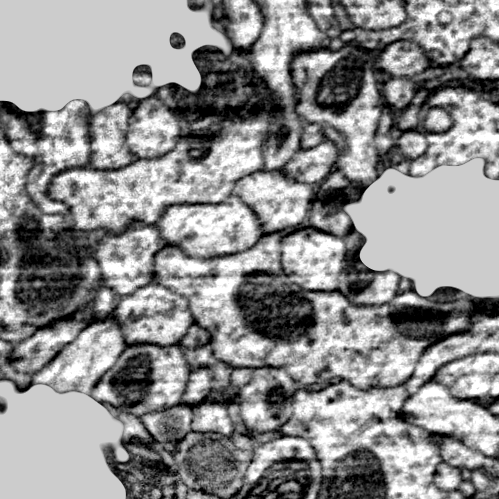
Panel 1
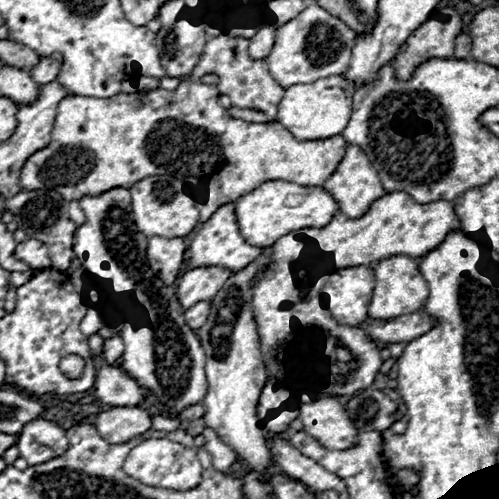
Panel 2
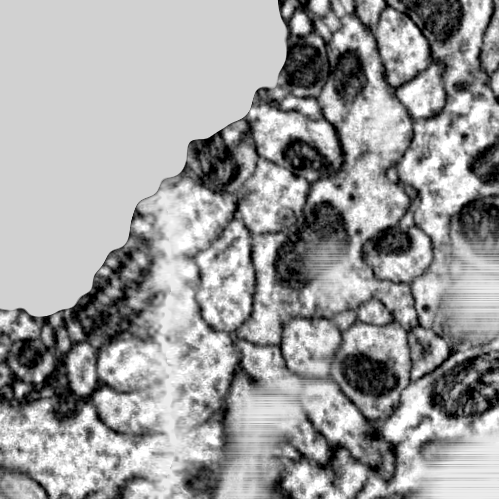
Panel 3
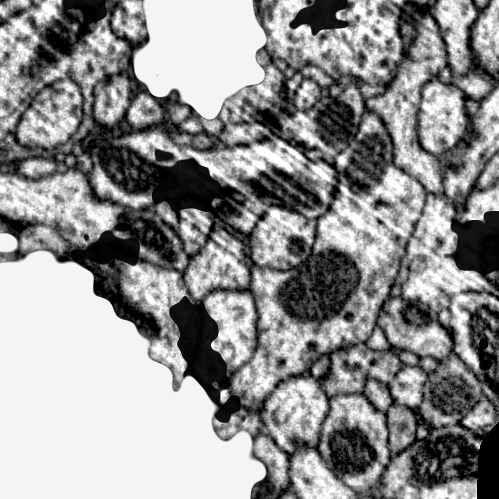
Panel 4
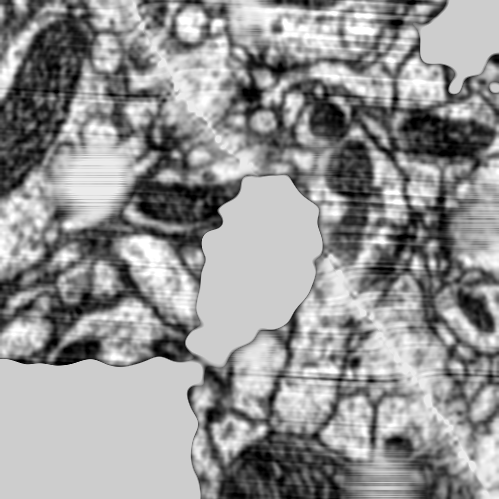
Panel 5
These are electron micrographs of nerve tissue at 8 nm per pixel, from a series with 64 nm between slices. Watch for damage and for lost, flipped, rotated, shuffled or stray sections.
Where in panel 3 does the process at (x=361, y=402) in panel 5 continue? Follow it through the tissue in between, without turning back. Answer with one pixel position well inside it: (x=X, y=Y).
(x=310, y=346)

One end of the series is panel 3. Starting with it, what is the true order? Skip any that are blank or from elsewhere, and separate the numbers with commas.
3, 1, 4, 2, 5

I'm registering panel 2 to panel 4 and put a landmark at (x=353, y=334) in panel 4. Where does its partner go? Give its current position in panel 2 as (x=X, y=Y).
(x=217, y=100)

